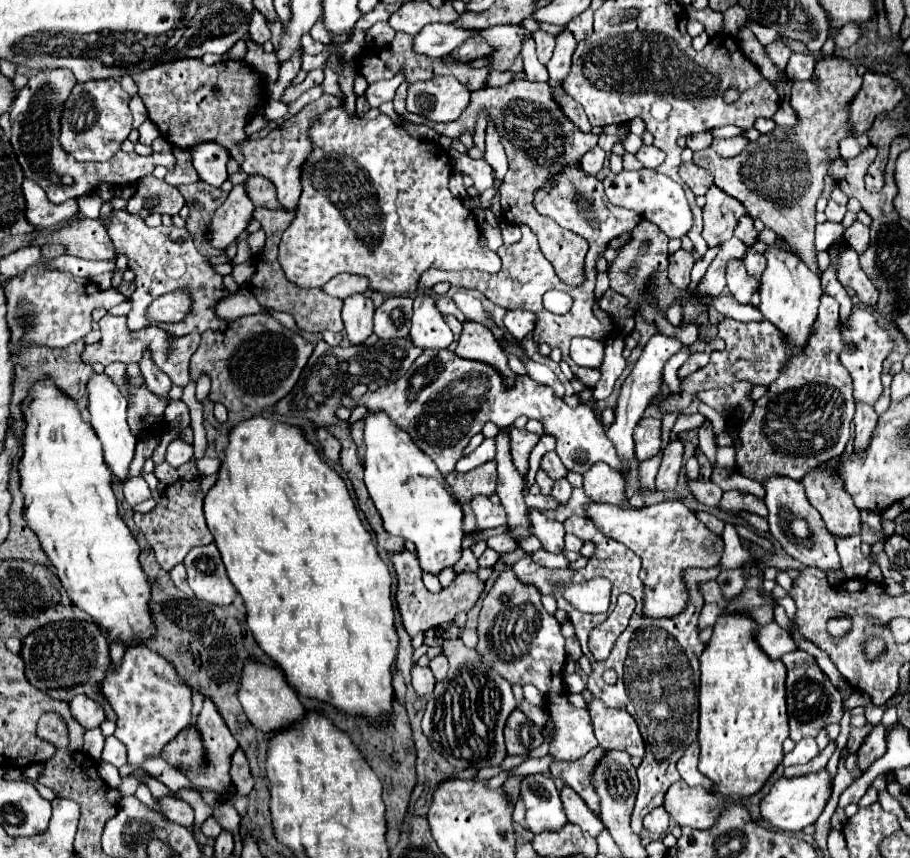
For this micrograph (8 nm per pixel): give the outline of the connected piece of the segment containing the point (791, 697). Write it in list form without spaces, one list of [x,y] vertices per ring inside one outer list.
[[[793,650],[779,658],[787,668],[787,712],[789,712],[789,726],[791,726],[791,740],[799,742],[809,736],[817,736],[823,726],[833,722],[841,722],[843,706],[841,706],[841,692],[831,684],[827,674],[817,666],[815,658],[803,650]]]

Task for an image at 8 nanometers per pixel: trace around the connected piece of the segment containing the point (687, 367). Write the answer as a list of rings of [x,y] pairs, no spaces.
[[[706,352],[692,353],[688,360],[679,368],[677,375],[680,379],[687,377],[689,374],[703,368],[708,364],[710,354]]]

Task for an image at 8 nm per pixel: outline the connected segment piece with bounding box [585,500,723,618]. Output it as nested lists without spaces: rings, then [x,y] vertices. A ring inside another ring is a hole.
[[[665,500],[653,506],[645,506],[641,510],[635,508],[619,508],[611,504],[587,504],[585,516],[595,522],[595,528],[601,530],[607,538],[625,544],[633,550],[647,570],[647,578],[643,580],[643,616],[645,618],[675,618],[689,606],[689,590],[685,586],[685,570],[687,568],[711,568],[717,566],[723,554],[723,540],[707,530],[705,524],[697,520],[697,516],[679,500]]]

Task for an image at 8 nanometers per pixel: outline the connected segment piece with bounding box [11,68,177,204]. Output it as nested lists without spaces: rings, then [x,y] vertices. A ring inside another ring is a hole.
[[[53,68],[53,70],[41,70],[35,76],[29,78],[27,86],[19,90],[13,106],[11,106],[11,126],[13,126],[13,136],[11,136],[11,146],[17,154],[17,162],[23,168],[25,176],[35,176],[37,184],[47,192],[47,198],[53,204],[67,202],[71,198],[79,198],[87,194],[89,190],[93,192],[95,186],[105,180],[111,186],[119,184],[129,184],[145,178],[147,174],[153,172],[157,164],[163,164],[169,172],[173,172],[173,166],[177,162],[173,152],[161,152],[161,154],[151,154],[151,156],[139,156],[135,152],[119,152],[107,162],[77,162],[71,158],[67,152],[59,148],[59,116],[63,110],[63,100],[69,96],[71,86],[75,86],[77,80],[71,70],[67,68]]]

